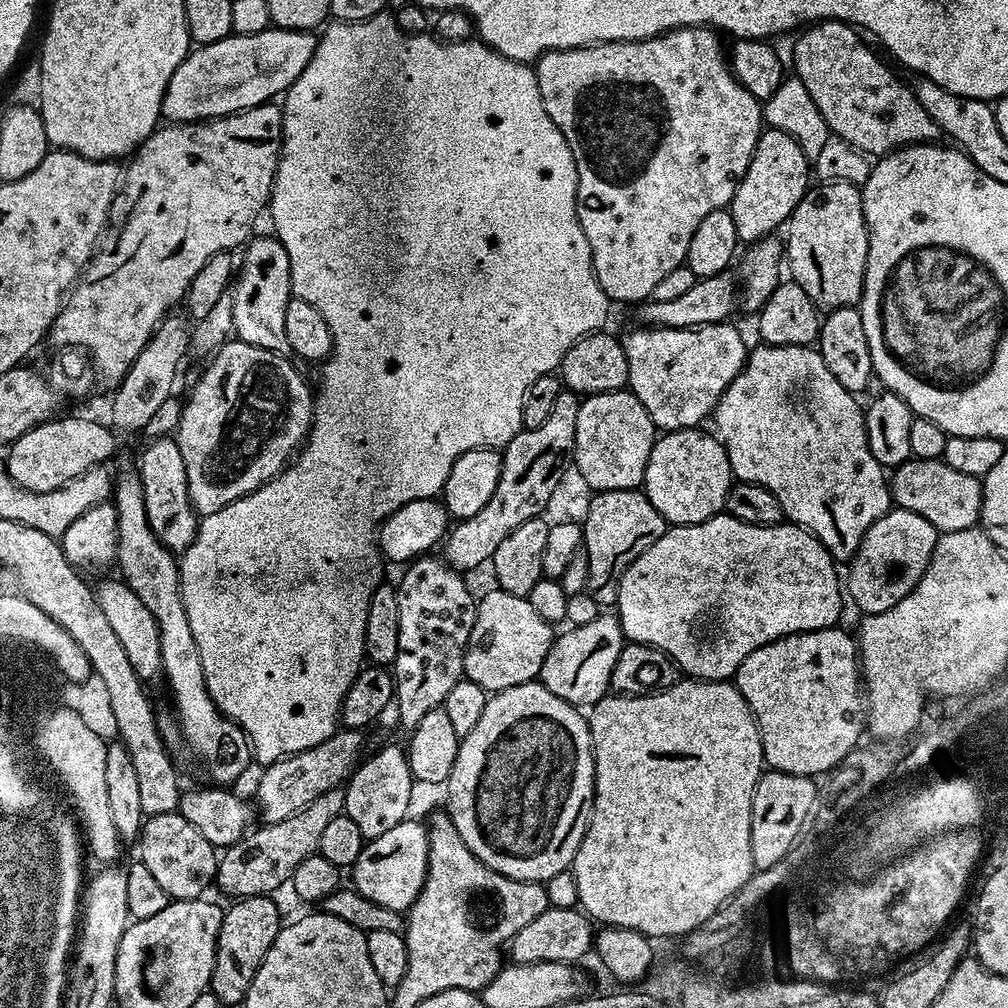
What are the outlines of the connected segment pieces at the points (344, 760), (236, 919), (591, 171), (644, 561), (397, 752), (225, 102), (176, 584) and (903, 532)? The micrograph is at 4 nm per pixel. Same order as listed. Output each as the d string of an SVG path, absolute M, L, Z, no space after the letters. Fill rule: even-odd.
M339 729L324 743L311 747L310 750L286 756L267 765L261 772L256 788L256 801L261 819L268 824L290 817L304 809L310 802L324 794L326 790L337 787L347 779L355 767L356 755L362 748L363 733L359 729Z
M246 896L224 908L222 926L218 930L210 991L229 1006L243 1005L250 990L250 982L254 982L254 974L258 974L262 958L266 958L266 950L270 950L274 938L278 938L282 919L280 908L274 901L272 896Z
M708 26L672 28L661 36L651 36L645 40L605 40L598 44L585 44L582 48L554 50L543 53L540 59L535 61L534 71L538 78L538 90L542 94L542 106L546 106L546 114L554 118L554 126L562 130L574 154L578 174L576 213L580 219L582 234L586 234L586 242L590 242L590 254L598 286L602 286L609 301L621 300L622 303L632 306L649 299L654 286L658 286L658 281L666 278L670 270L681 267L687 261L690 238L694 238L694 230L698 230L702 218L706 218L706 214L714 214L714 210L727 209L731 205L734 190L738 190L738 182L742 182L750 166L754 146L762 131L762 104L734 78L732 67L728 65L726 48L720 45L719 38L721 39Z
M721 514L712 516L706 522L677 524L669 527L662 534L662 538L658 538L658 542L654 542L654 546L645 550L630 566L630 570L626 570L626 574L620 583L620 593L614 608L619 615L625 641L654 646L658 650L662 650L674 661L676 667L685 677L728 682L735 677L738 666L742 666L742 662L747 656L754 654L754 650L758 650L775 640L780 640L784 636L793 636L796 632L813 632L823 628L835 628L841 623L840 592L842 596L842 580L841 577L840 580L836 577L836 567L838 567L837 561L824 549L822 542L818 542L816 536L810 535L799 524L781 522L774 526L754 526L733 516Z
M388 744L380 748L364 765L351 773L344 788L344 815L358 825L358 830L365 841L386 834L386 830L398 826L409 815L408 807L412 804L414 781L408 765L408 754L403 747Z
M270 26L258 34L235 34L218 42L193 47L183 62L174 70L166 86L162 116L168 122L203 122L214 116L228 116L259 104L275 101L298 78L310 62L316 49L317 37L312 32L299 32L289 28Z
M135 471L124 472L116 480L116 489L110 496L116 506L118 518L118 542L115 563L120 564L119 575L125 584L146 602L158 622L158 634L162 646L162 676L168 679L172 691L172 704L176 707L176 720L180 723L180 736L184 744L196 755L200 768L216 786L232 786L235 780L253 763L252 746L248 735L229 716L219 712L206 690L206 678L202 674L202 658L198 654L198 642L194 642L194 630L190 630L190 618L186 618L184 595L180 589L180 566L177 557L158 540L146 518L144 487Z
M893 507L862 538L856 553L852 555L846 576L846 592L852 595L852 600L861 608L861 613L873 616L879 612L890 610L926 574L926 566L930 566L936 545L937 531L926 518L914 514L905 508Z

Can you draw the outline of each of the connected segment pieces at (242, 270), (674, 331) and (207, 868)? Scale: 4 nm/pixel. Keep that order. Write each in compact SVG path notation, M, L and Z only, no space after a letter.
M257 235L249 239L243 249L244 256L240 258L238 273L234 282L232 295L234 296L234 326L235 337L252 346L261 346L263 349L270 349L280 356L289 357L293 351L289 339L285 336L286 306L292 299L292 279L290 278L289 255L286 248L275 235Z
M730 322L696 328L650 328L638 326L621 335L626 350L629 391L632 391L659 431L696 428L706 416L711 417L726 386L741 372L748 353L743 336Z
M179 811L147 817L140 825L139 844L139 863L144 864L150 874L154 874L162 890L166 890L172 900L199 900L207 893L204 891L208 887L213 887L218 863L217 849L206 842L198 830L194 830L194 826L190 826L190 822L186 822Z

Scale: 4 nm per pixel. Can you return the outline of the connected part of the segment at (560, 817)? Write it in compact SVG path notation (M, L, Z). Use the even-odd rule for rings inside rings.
M539 682L514 686L489 695L486 710L482 710L482 718L478 718L478 726L474 726L474 730L470 730L470 734L466 734L461 739L460 749L454 758L454 770L450 770L446 781L447 788L446 811L452 817L454 826L458 826L458 834L462 834L462 842L466 842L468 849L483 864L490 866L498 874L509 876L511 880L543 882L554 878L554 874L569 871L572 860L576 857L578 846L588 829L588 819L592 816L592 798L596 794L596 767L592 757L592 735L588 729L585 713L577 705L567 704L562 698L550 694L550 690L546 690L546 686Z

